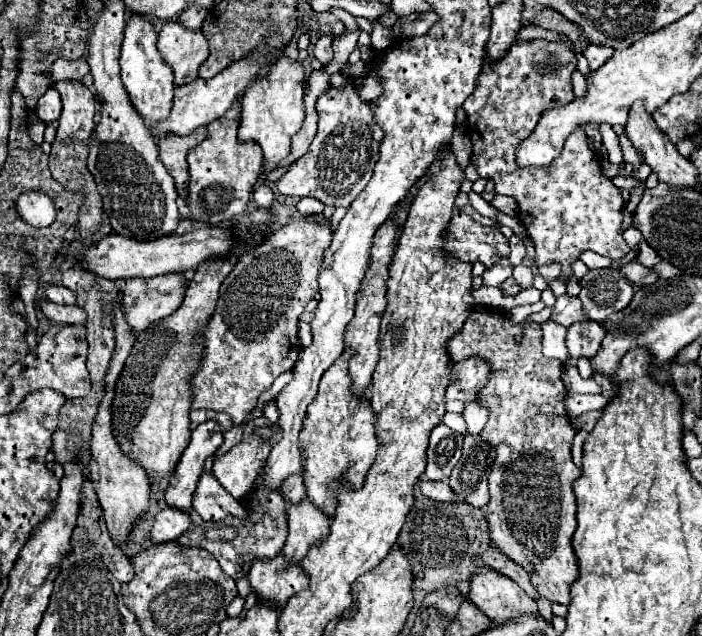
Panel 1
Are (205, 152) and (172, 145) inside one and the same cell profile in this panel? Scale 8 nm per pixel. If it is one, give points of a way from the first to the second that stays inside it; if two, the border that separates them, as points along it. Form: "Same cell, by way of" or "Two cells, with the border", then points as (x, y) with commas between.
Two cells, with the border (186, 201), (190, 180), (187, 154), (191, 148), (203, 142), (206, 138), (207, 127)

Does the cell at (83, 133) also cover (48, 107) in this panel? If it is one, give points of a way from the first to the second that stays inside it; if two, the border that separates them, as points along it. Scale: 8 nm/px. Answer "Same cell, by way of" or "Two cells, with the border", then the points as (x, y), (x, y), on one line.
Two cells, with the border (53, 86), (55, 87), (55, 90), (57, 90), (57, 92), (59, 92), (59, 94), (61, 95), (62, 100), (62, 112), (58, 123), (56, 123)

